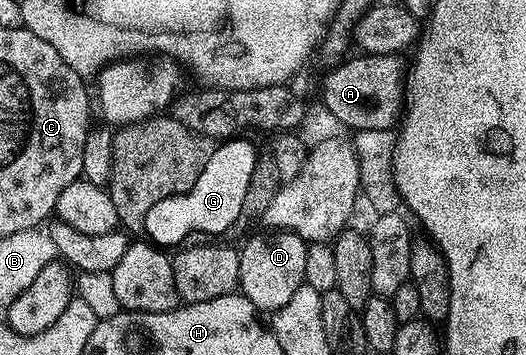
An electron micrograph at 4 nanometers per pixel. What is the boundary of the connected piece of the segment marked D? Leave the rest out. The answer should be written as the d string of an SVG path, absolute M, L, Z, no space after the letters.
M266 231L267 233L259 233L256 237L248 239L239 249L239 289L244 297L250 299L256 310L274 311L285 307L285 303L289 303L289 299L293 295L293 291L297 291L297 287L301 287L305 279L305 251L308 242L295 233L286 231Z

